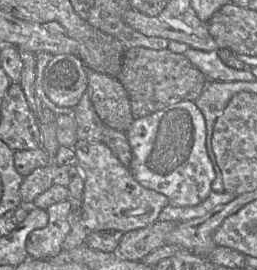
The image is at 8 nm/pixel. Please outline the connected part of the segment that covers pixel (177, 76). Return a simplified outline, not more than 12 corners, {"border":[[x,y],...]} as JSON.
{"border":[[125,50],[134,118],[195,101],[209,82],[184,54]]}

